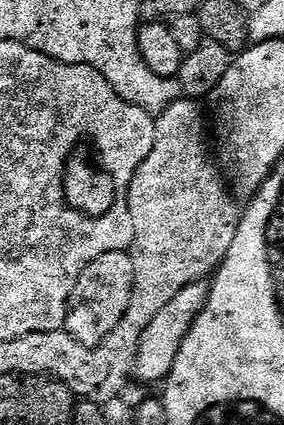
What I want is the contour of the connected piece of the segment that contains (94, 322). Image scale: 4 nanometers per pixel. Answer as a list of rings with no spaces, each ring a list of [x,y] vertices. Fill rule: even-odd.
[[[107,252],[86,270],[76,280],[76,288],[68,300],[68,317],[64,328],[78,342],[96,348],[122,322],[126,310],[132,301],[132,287],[134,286],[134,262],[128,252]]]

